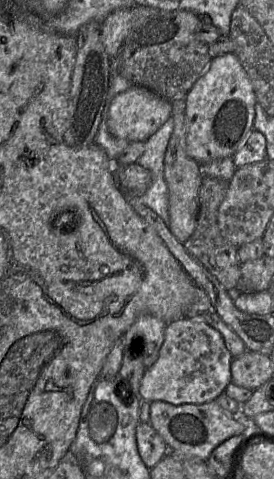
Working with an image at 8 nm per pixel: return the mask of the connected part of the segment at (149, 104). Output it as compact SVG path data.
M133 84L126 91L117 94L109 103L107 126L116 138L130 143L146 142L171 118L171 113L171 101L143 86Z

